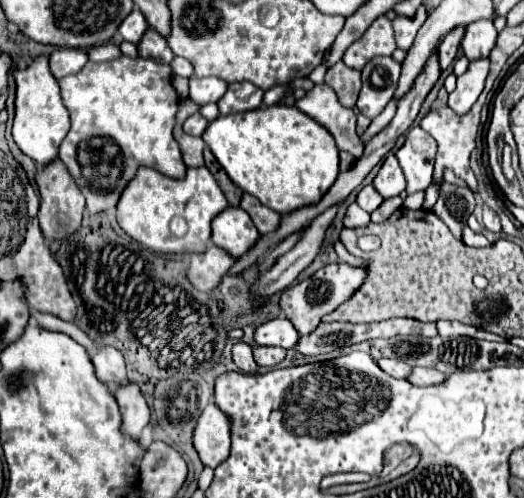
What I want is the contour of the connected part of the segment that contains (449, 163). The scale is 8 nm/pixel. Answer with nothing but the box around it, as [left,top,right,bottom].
[404,91,486,209]

